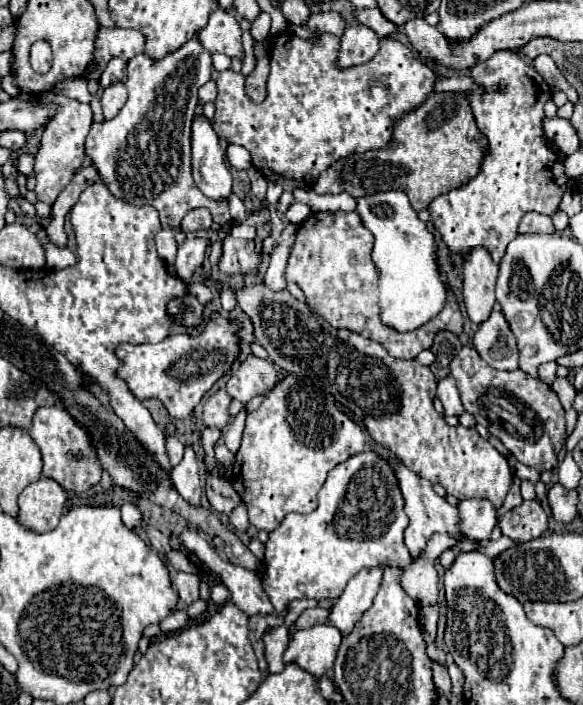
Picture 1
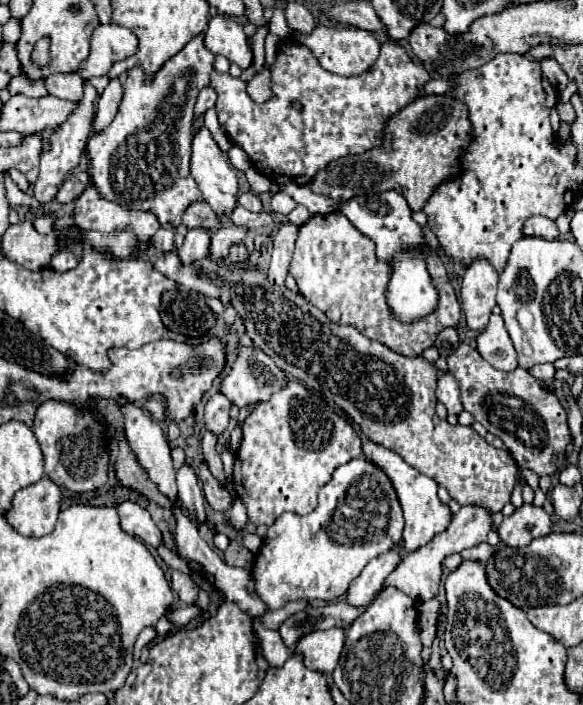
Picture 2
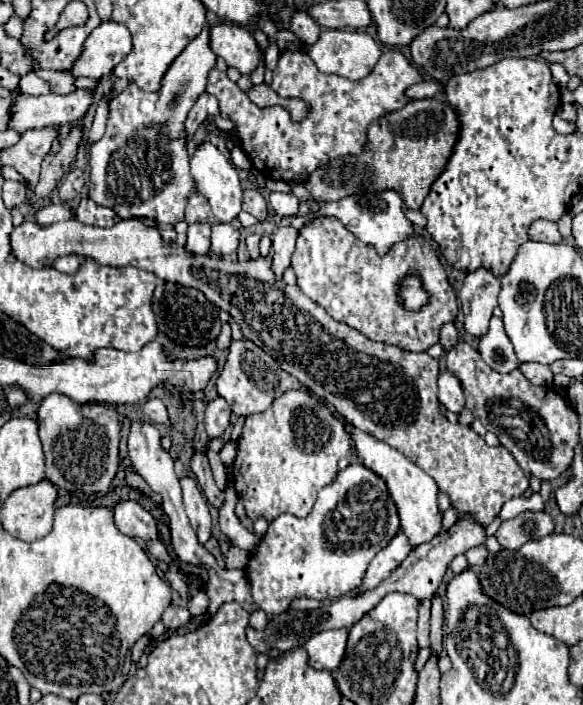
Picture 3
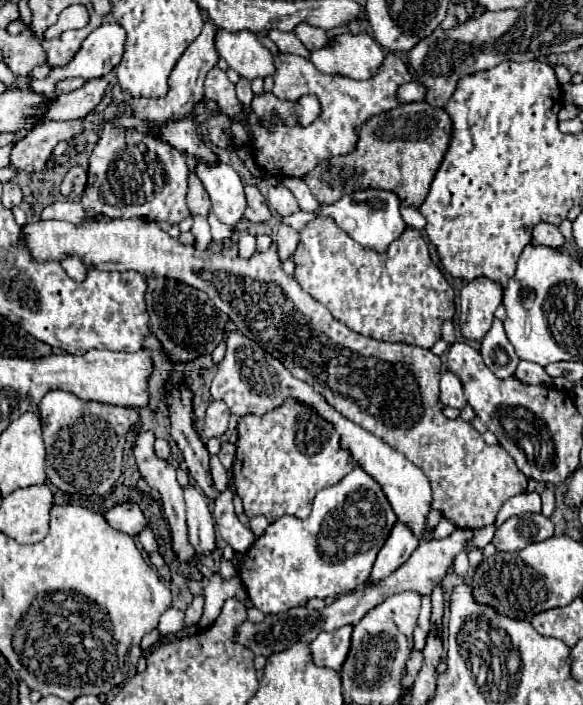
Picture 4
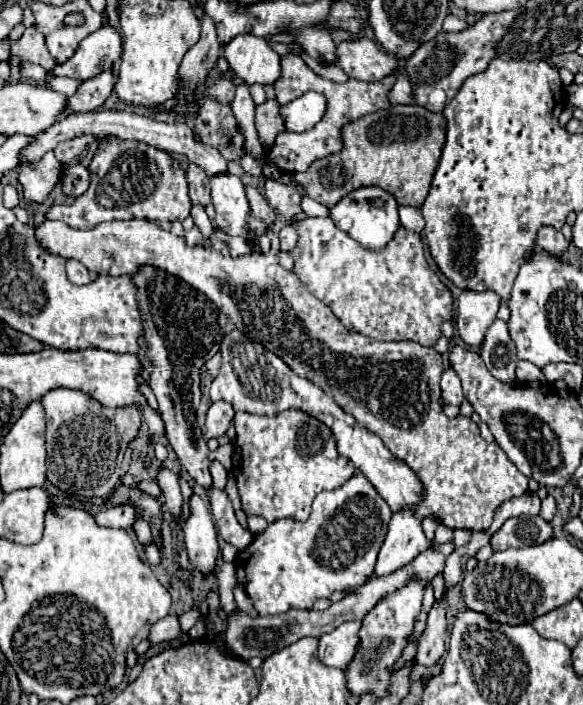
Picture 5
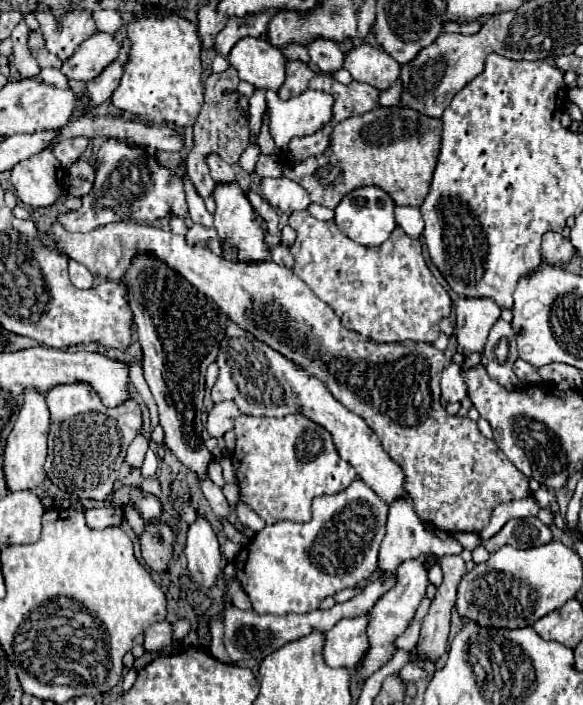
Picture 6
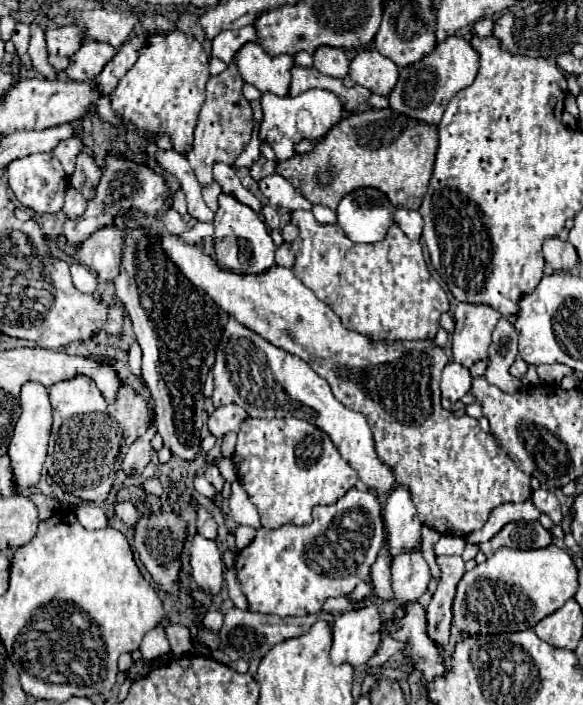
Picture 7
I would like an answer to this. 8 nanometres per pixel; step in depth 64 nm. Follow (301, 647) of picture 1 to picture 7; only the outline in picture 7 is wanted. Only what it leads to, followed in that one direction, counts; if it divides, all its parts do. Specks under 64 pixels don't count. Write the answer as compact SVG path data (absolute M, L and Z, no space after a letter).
M376 602L338 616L332 626L334 642L330 660L334 664L348 662L352 666L364 666L380 648L380 624Z

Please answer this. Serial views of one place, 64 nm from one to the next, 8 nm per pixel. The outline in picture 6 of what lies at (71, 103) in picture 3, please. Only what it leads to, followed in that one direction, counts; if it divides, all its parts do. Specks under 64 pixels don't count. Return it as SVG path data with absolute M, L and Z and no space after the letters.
M114 60L92 82L88 82L88 100L90 100L90 104L98 106L98 104L106 102L112 96L112 92L118 88L122 74L124 74L124 64L120 64L120 60Z

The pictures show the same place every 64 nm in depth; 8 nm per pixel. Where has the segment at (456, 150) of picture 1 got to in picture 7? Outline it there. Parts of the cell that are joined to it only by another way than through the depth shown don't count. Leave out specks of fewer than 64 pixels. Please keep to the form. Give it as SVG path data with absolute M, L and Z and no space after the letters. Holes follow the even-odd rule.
M390 108L358 112L340 120L312 152L296 154L288 160L276 160L268 144L260 146L262 154L276 162L276 174L286 178L296 192L312 204L324 204L332 210L336 210L342 196L366 186L384 192L394 208L418 210L432 176L436 148L436 126L408 120ZM406 198L412 198L412 206L402 206L406 204Z

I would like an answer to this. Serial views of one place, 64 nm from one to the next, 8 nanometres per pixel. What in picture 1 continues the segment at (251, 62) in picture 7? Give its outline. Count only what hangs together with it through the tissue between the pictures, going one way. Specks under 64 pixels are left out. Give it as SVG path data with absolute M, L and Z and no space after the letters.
M218 8L210 14L208 26L198 32L198 40L212 54L220 52L230 58L244 60L240 24L234 14L222 10L222 8Z

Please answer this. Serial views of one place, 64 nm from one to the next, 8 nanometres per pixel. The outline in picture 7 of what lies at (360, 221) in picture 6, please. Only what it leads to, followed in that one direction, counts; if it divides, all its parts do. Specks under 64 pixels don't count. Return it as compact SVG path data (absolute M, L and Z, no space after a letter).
M358 188L338 204L338 226L352 242L378 242L390 228L390 202L376 188Z

